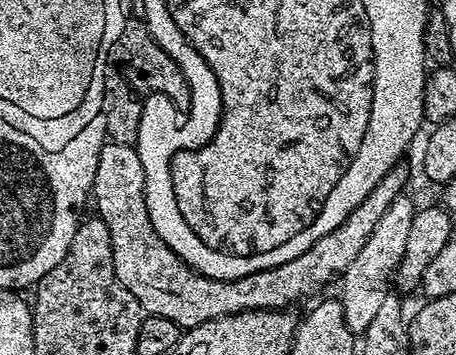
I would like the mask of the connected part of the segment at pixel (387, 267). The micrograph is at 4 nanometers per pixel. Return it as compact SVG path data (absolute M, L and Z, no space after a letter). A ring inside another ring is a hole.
M402 193L395 197L393 203L385 209L385 214L381 215L376 226L373 227L373 232L361 247L360 254L349 263L349 267L341 275L342 287L339 300L345 314L346 326L353 334L362 335L365 332L385 297L391 293L393 274L401 256L405 253L410 224L417 208L407 196L408 194Z

